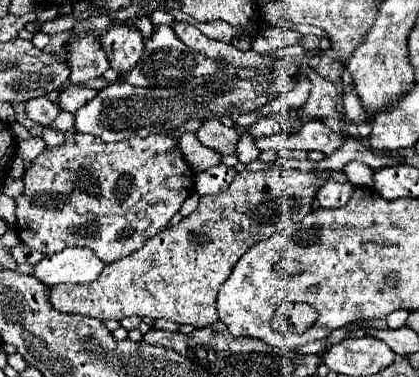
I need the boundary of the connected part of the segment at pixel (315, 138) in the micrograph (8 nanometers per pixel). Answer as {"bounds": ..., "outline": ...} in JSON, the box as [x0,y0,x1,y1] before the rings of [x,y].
{"bounds":[255,120,343,154],"outline":[[[320,120],[305,123],[297,134],[273,134],[255,138],[259,150],[319,150],[323,154],[333,154],[341,146],[343,134],[339,130],[327,130]]]}

